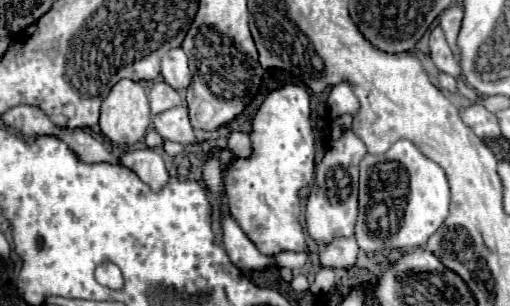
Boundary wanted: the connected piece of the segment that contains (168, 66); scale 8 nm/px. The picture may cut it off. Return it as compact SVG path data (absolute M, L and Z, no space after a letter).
M172 48L162 58L162 78L174 90L188 88L188 84L190 84L190 70L188 70L188 58L186 58L182 48Z

